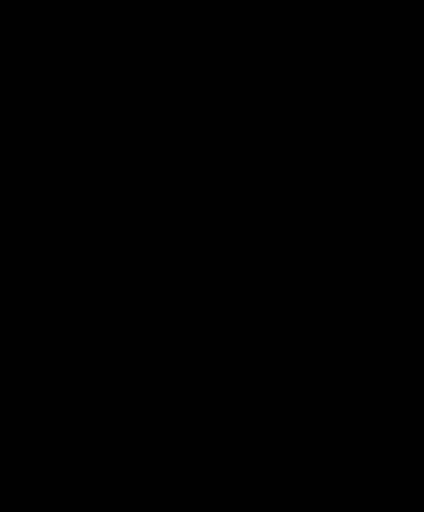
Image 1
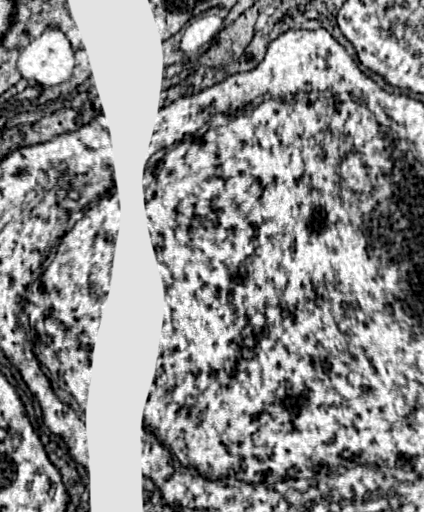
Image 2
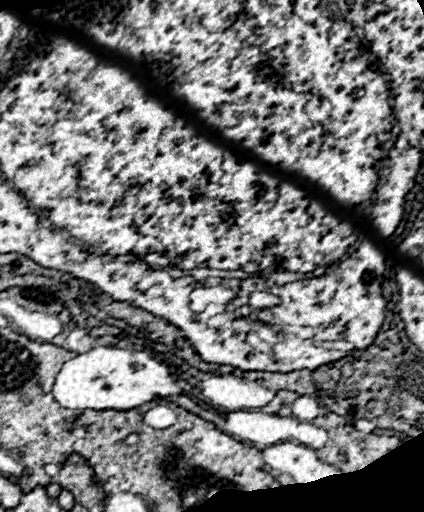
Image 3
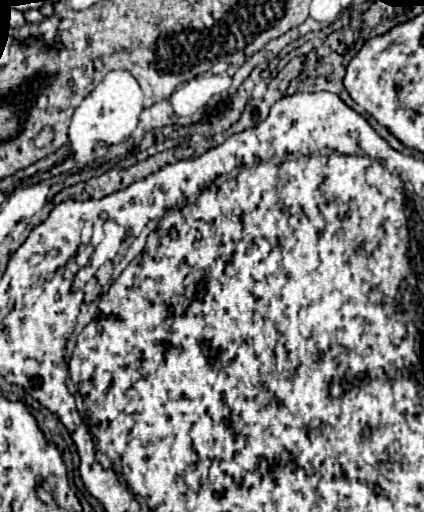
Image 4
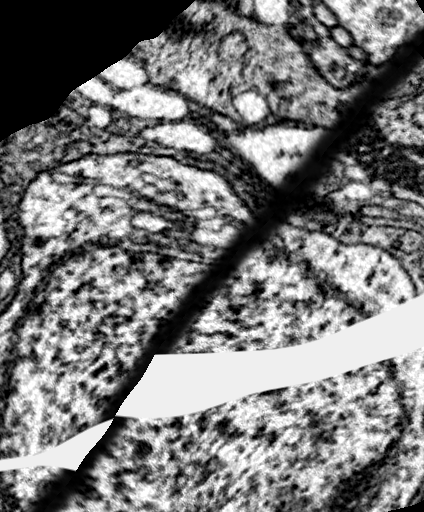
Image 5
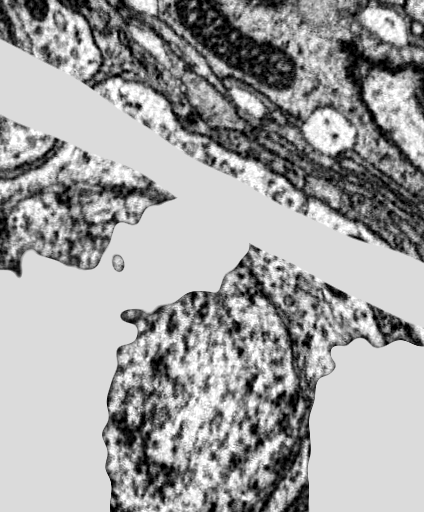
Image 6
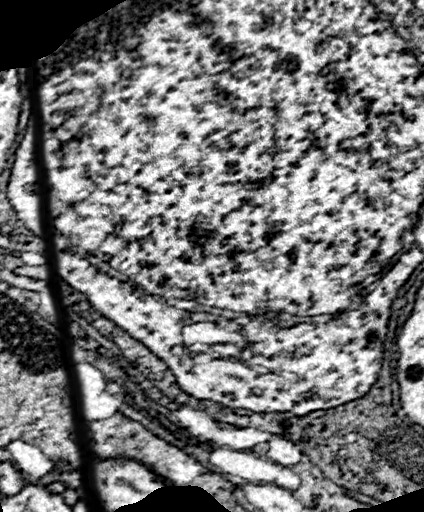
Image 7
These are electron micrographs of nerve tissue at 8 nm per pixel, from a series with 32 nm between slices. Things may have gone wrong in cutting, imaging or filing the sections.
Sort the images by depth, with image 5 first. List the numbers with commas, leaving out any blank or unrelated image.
5, 3, 4, 7, 2, 6

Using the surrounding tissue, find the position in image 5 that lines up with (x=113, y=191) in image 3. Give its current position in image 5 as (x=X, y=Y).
(x=259, y=307)

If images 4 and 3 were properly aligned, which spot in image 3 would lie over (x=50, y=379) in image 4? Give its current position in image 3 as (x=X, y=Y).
(x=358, y=266)

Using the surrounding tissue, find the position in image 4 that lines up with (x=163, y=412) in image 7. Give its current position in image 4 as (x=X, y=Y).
(x=53, y=179)

